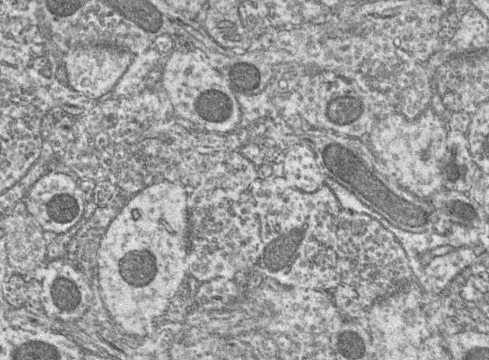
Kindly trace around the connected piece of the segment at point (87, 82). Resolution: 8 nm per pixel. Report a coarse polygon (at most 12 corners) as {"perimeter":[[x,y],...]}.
{"perimeter":[[77,47],[63,62],[67,85],[109,96],[132,61],[125,49]]}

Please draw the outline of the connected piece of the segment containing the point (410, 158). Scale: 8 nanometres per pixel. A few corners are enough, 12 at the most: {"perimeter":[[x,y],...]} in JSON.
{"perimeter":[[391,113],[367,137],[398,185],[443,188],[446,118]]}

